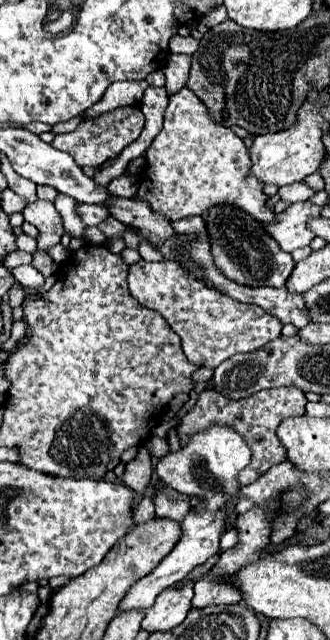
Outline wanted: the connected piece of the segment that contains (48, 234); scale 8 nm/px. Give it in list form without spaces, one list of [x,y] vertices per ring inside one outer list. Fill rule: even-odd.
[[[34,201],[30,205],[24,207],[22,211],[24,219],[28,223],[32,223],[40,233],[38,233],[38,251],[48,251],[50,247],[60,243],[60,237],[64,233],[62,229],[62,219],[58,215],[58,211],[52,207],[50,201]]]

